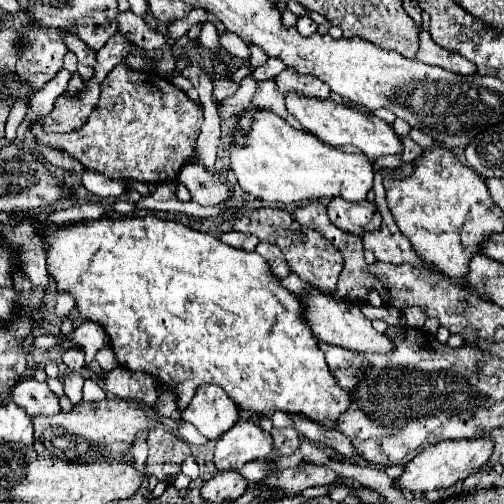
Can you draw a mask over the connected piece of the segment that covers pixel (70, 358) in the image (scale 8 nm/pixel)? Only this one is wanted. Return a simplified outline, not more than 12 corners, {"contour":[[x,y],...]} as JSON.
{"contour":[[63,350],[63,364],[69,370],[85,366],[82,350]]}

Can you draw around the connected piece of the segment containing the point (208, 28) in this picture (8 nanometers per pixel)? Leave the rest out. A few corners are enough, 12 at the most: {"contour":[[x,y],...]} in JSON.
{"contour":[[211,22],[203,24],[201,38],[205,50],[219,54],[217,30]]}

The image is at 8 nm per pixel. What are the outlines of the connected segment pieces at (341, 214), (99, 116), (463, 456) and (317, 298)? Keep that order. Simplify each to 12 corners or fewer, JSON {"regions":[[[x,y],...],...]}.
{"regions":[[[333,198],[327,214],[343,232],[379,230],[375,204]],[[117,64],[75,132],[37,142],[115,180],[175,182],[201,102]],[[443,440],[399,478],[411,492],[449,488],[481,470],[493,440]],[[307,286],[317,340],[351,352],[393,352],[357,304]]]}

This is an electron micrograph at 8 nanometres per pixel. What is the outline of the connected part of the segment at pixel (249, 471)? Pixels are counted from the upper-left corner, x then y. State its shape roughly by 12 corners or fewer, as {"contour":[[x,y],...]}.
{"contour":[[255,460],[239,470],[247,482],[257,484],[269,470],[267,460]]}

